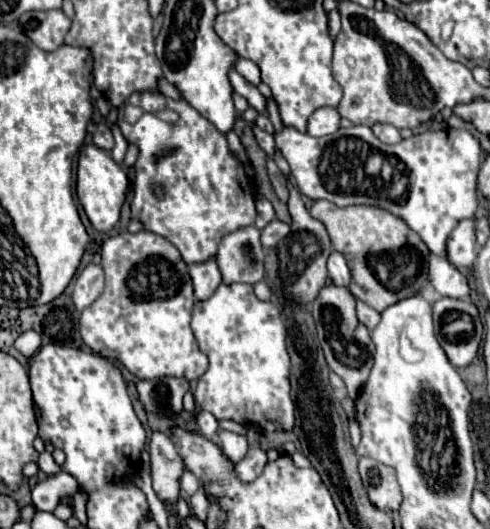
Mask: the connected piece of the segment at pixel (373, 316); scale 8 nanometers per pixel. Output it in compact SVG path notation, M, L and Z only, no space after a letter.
M357 300L357 318L359 318L369 330L373 330L373 328L377 326L377 322L381 320L381 314L379 314L377 310L373 310L371 306L367 306L365 302Z

